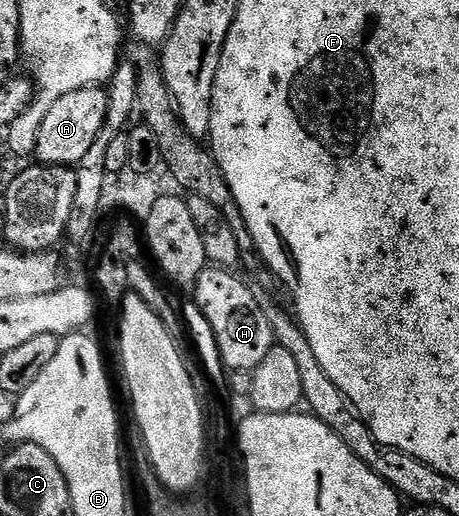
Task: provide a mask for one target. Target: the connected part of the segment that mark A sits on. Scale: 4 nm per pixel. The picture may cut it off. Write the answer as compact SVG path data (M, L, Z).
M98 86L64 94L50 107L48 114L44 114L44 122L40 122L37 159L43 164L77 166L106 124L106 98L107 93Z

